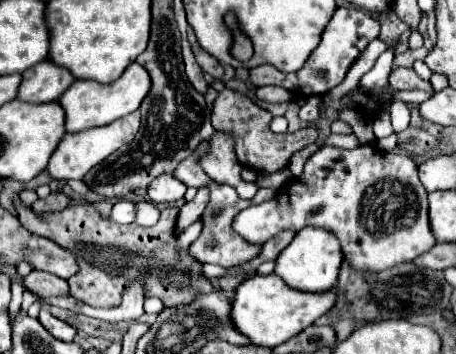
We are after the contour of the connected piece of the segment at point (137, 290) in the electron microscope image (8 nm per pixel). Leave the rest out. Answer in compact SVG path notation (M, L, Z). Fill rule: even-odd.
M141 281L131 283L127 293L123 295L121 305L115 307L115 309L95 309L95 307L89 307L89 305L77 305L77 301L71 299L71 297L53 299L53 301L47 301L47 303L69 309L73 313L83 313L83 315L89 315L89 317L95 317L95 319L101 319L101 321L107 321L107 323L137 321L143 315L143 283Z

